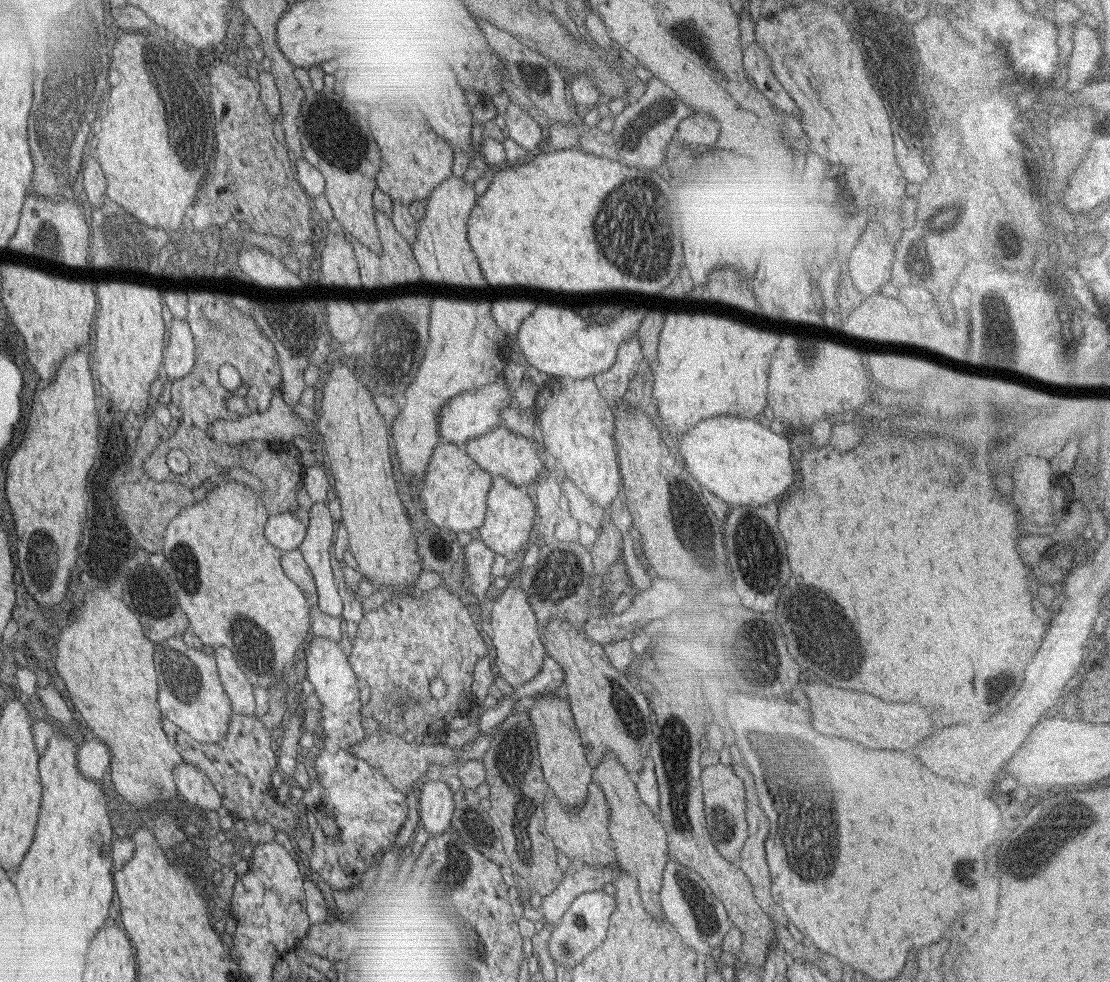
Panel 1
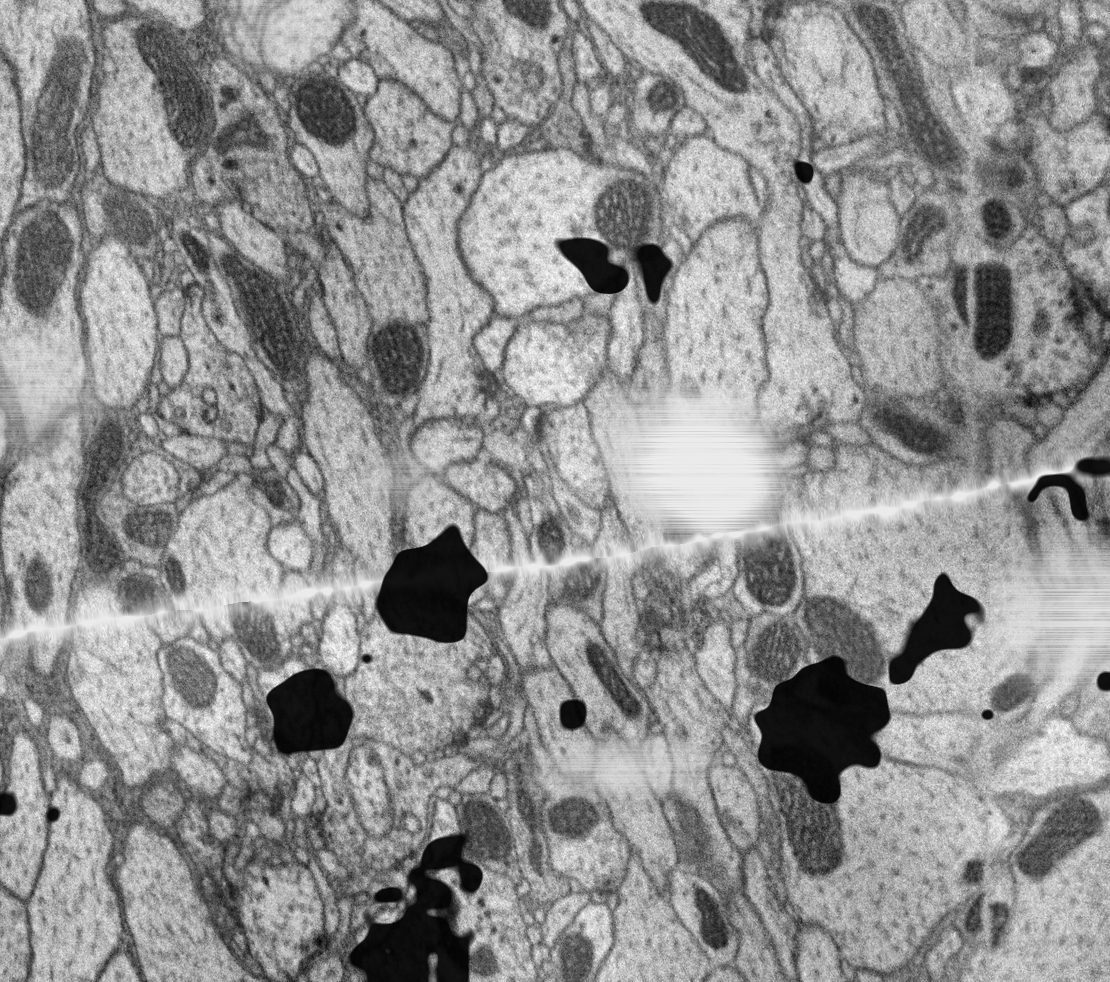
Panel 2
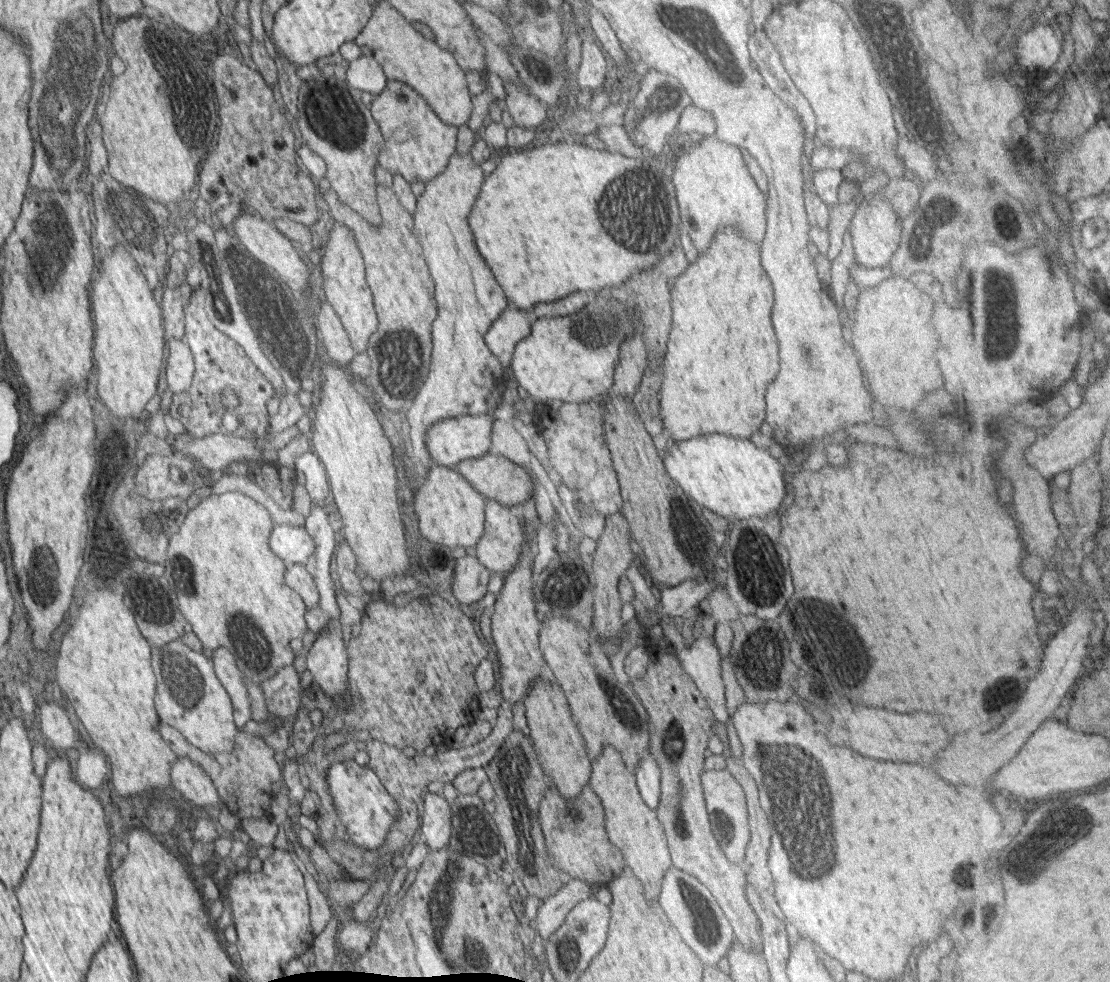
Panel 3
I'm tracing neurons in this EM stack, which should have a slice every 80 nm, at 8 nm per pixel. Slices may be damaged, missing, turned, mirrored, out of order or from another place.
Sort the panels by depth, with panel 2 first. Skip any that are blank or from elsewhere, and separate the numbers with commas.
2, 3, 1

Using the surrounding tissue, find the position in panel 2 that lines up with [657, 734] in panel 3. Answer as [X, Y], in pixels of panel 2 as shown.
[665, 733]

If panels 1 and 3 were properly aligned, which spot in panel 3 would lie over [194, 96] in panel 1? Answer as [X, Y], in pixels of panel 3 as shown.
[196, 83]

